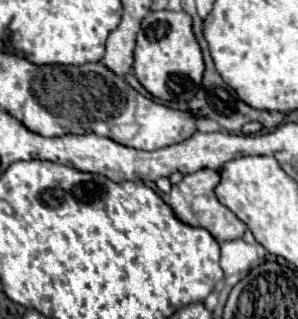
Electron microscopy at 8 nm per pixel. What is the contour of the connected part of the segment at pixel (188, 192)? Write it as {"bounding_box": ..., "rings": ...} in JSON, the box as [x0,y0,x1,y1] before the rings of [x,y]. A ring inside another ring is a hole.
{"bounding_box":[169,168,247,242],"rings":[[[203,168],[199,172],[193,172],[193,174],[187,174],[179,184],[175,184],[171,188],[171,194],[169,194],[169,204],[175,212],[175,216],[189,224],[189,226],[199,226],[199,228],[205,228],[209,230],[209,234],[217,240],[217,242],[225,242],[225,240],[235,240],[235,238],[241,238],[243,232],[247,230],[247,226],[229,210],[225,208],[217,198],[215,198],[215,192],[213,192],[213,186],[219,182],[219,174],[215,170],[209,170],[209,168]]]}

